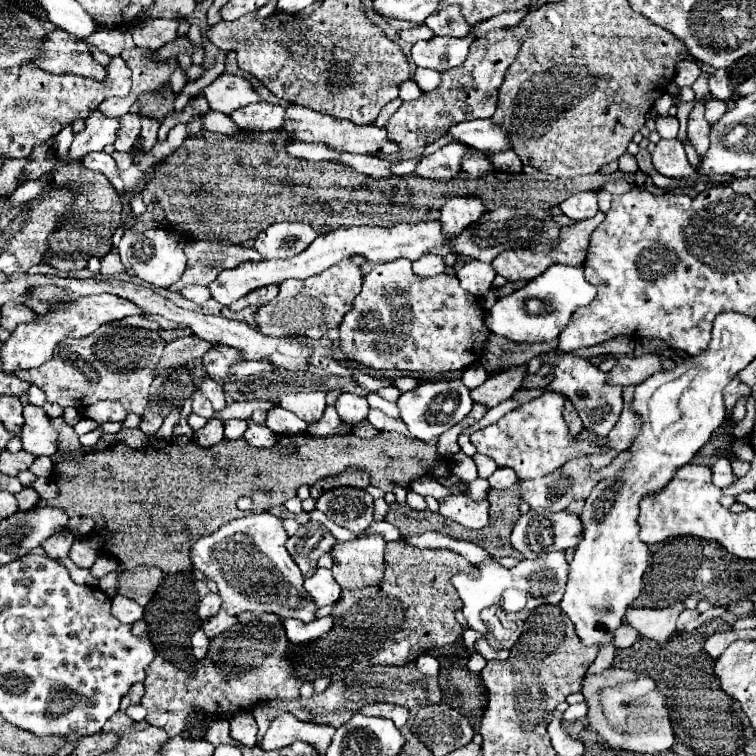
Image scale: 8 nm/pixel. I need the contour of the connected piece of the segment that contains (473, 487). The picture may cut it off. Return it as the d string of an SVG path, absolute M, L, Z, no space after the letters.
M476 478L476 480L470 482L468 486L470 486L470 498L474 498L474 500L484 500L484 498L488 496L488 480Z

